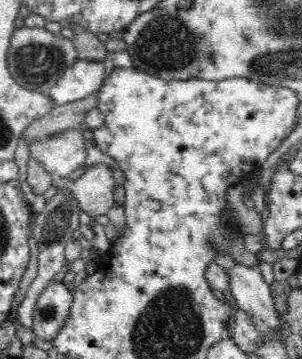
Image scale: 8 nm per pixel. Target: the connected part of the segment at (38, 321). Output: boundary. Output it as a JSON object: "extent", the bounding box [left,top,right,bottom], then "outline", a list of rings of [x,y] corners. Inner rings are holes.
{"extent":[31,280,74,342],"outline":[[[52,280],[37,297],[31,330],[38,338],[54,342],[70,319],[74,292],[66,282]]]}

